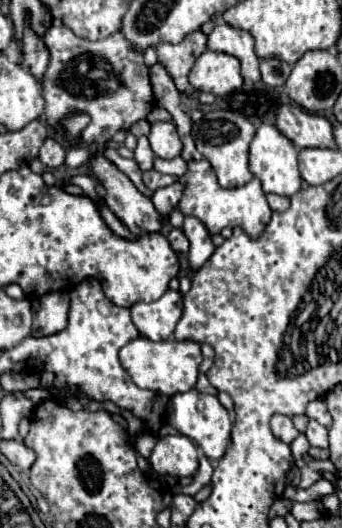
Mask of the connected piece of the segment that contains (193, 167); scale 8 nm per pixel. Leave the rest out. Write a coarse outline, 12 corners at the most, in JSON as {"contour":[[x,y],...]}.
{"contour":[[209,161],[181,177],[143,173],[149,189],[183,183],[179,211],[211,235],[241,227],[259,237],[271,207],[259,179],[223,189]]}

